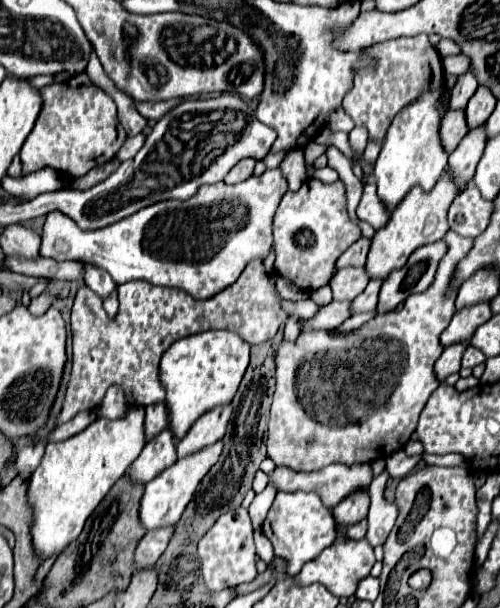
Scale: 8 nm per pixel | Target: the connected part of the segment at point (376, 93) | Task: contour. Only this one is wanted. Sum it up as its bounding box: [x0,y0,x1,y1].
[343,34,445,142]

